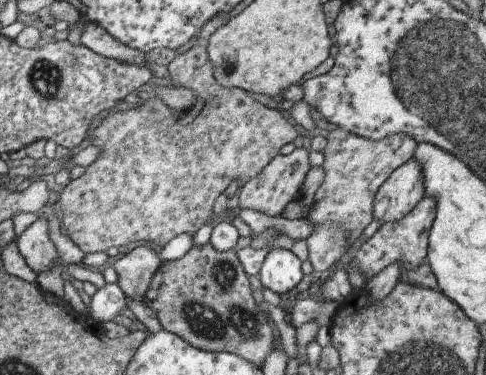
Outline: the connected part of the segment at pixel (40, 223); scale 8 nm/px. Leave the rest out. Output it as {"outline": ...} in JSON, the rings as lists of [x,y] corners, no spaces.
{"outline":[[[42,215],[38,216],[32,226],[18,237],[17,246],[21,256],[26,260],[28,267],[31,267],[37,275],[42,271],[50,271],[52,267],[61,265],[60,253],[57,247],[49,238],[48,219]]]}

